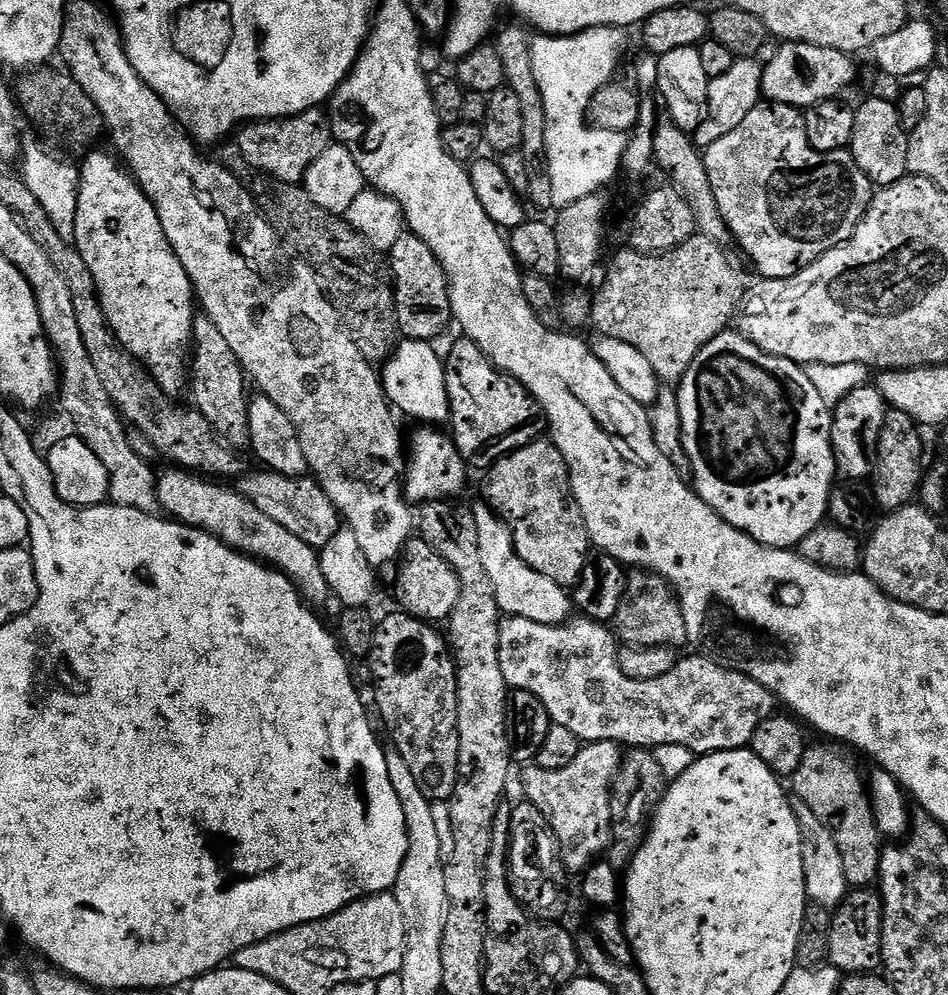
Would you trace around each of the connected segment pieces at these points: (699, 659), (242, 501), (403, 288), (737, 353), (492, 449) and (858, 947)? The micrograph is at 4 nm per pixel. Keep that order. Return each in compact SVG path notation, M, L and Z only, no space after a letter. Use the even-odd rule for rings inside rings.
M517 616L501 619L497 648L502 678L506 678L509 689L534 694L534 698L538 698L547 710L552 723L566 726L566 730L570 730L570 734L577 736L581 742L613 740L621 746L629 744L627 747L632 750L657 750L667 744L677 744L680 748L696 752L692 754L729 752L749 747L759 724L766 722L777 711L777 698L769 688L746 674L733 668L723 668L699 654L691 654L685 660L684 657L677 659L674 670L670 670L670 674L662 674L662 678L635 680L620 669L615 639L612 641L600 636L592 640L592 632L602 628L601 621L579 619L569 619L562 624L530 622L530 618Z
M184 470L172 471L174 472L162 473L160 481L156 484L156 500L168 511L165 513L171 519L182 524L189 524L191 528L201 528L203 532L208 532L211 536L217 536L221 542L230 545L238 552L244 553L245 556L253 557L283 572L309 601L320 600L323 596L327 597L329 595L328 583L322 574L317 549L307 545L301 538L298 538L297 534L290 533L278 522L274 522L269 515L263 514L254 502L244 497L235 487L219 488L216 485L219 483L213 482L211 479L201 478L199 475L189 474Z
M411 234L401 235L396 242L396 272L394 268L394 291L396 293L396 327L401 337L409 340L436 339L453 323L452 299L448 297L448 279L434 250Z
M725 330L704 347L690 362L686 374L680 379L676 401L680 407L682 418L682 438L684 449L688 455L690 480L694 490L707 504L724 519L730 526L734 526L740 532L747 532L750 538L754 538L760 544L766 544L770 548L791 549L810 534L810 530L821 527L825 523L828 514L828 499L837 479L836 459L832 453L832 412L826 402L822 402L822 394L814 390L814 382L806 378L803 367L792 360L772 356L763 352L758 345L753 344L747 336L736 330Z
M460 338L444 360L451 435L465 465L487 470L505 454L525 448L542 428L538 405L518 380L495 368L473 340Z
M852 890L832 912L827 963L842 974L872 974L881 967L884 903L876 890Z

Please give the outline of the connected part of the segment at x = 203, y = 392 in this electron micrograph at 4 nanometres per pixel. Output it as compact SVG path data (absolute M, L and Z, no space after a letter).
M200 314L193 319L192 339L190 388L192 384L193 405L210 422L210 426L214 426L229 447L247 449L251 445L251 432L248 410L250 402L246 398L244 386L246 373L226 338L219 333L218 326L207 315Z

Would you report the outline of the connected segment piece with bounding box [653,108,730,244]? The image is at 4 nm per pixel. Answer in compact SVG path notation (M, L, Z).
M667 109L657 111L656 124L653 136L653 161L660 166L670 178L669 183L679 190L684 200L690 204L694 212L697 231L708 236L716 243L725 243L730 233L721 212L717 208L717 200L714 198L713 187L710 186L709 175L706 174L703 155L694 145L689 133L681 130L670 117Z

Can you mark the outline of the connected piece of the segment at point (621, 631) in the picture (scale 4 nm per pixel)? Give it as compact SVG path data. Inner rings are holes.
M632 570L627 573L624 600L618 606L614 627L619 643L633 644L639 650L654 648L683 649L688 644L686 618L682 618L680 601L671 584L662 576L647 570Z

